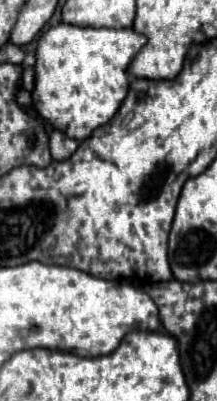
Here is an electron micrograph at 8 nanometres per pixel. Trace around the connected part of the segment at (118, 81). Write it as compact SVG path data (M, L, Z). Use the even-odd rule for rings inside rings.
M60 23L50 27L40 39L36 47L36 65L34 65L34 89L32 101L38 117L46 119L54 129L64 131L70 139L84 141L96 127L102 127L112 119L112 115L120 107L120 99L124 99L124 91L128 91L128 65L134 55L142 49L148 39L132 29L90 29L90 27L74 27Z

